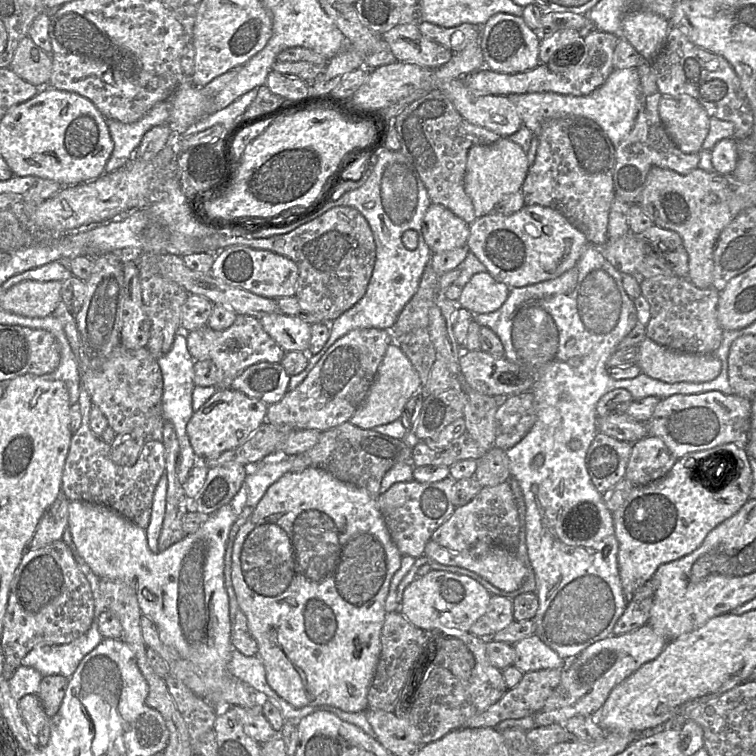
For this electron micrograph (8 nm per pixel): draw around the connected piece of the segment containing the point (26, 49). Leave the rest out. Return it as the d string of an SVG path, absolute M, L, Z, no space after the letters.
M26 36L14 53L10 69L26 82L38 86L49 81L52 58Z

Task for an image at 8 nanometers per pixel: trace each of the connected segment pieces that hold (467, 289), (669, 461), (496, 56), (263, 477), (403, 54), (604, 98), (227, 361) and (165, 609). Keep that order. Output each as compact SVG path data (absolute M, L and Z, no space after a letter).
M487 271L476 273L462 288L459 307L473 314L498 310L509 296L510 288L495 280Z
M648 435L632 444L625 479L635 486L648 485L664 477L676 461L663 440Z
M497 13L481 28L484 62L486 67L494 72L514 74L533 69L540 63L540 42L536 32L528 27L522 16Z
M274 453L262 459L245 479L247 506L256 507L267 489L288 472L298 472L307 468L300 455Z
M420 20L397 25L382 37L390 46L397 61L435 69L446 64L453 52L447 47L426 38L419 30Z
M636 68L615 69L604 84L586 96L541 92L510 94L507 97L514 104L523 125L536 136L549 119L580 115L594 120L616 147L629 134L636 121L640 108L640 77Z
M237 315L235 322L226 330L215 331L208 325L196 330L186 332L187 348L195 361L211 360L219 369L219 382L217 388L229 388L231 382L251 365L268 362L280 363L285 355L285 351L265 332L260 320L249 315Z
M75 500L70 502L69 507L69 519L68 519L68 528L71 531L72 539L75 544L75 547L80 554L80 556L85 560L85 562L89 565L91 570L100 578L111 578L116 580L123 581L134 581L135 589L137 594L137 600L141 609L142 614L149 617L156 625L160 640L168 645L173 647L178 651L178 653L187 661L191 663L194 667L194 672L200 677L203 681L204 686L207 689L212 690L220 690L221 683L224 681L226 677L234 677L227 671L227 666L229 660L231 658L232 651L235 650L231 644L231 621L229 618L229 600L228 594L225 588L224 582L224 556L226 551L226 546L229 538L229 533L232 528L232 525L237 519L231 504L226 504L219 508L217 511L208 515L205 522L201 525L201 527L193 532L186 534L186 536L171 545L166 551L155 554L153 553L149 547L147 542L146 530L137 526L115 510L109 508L106 505L87 502L82 500Z

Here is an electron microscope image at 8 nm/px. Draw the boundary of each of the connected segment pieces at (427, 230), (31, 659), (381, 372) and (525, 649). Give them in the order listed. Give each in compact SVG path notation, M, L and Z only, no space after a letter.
M432 203L426 211L422 232L431 253L468 246L469 224L439 204Z
M93 619L89 630L68 644L37 644L22 659L21 665L36 669L45 677L62 675L70 678L81 660L103 640L98 621Z
M392 342L386 349L365 400L349 422L362 429L373 429L400 420L407 401L420 389L421 381L417 371L400 347Z
M536 635L517 642L514 650L516 655L513 666L523 673L564 668L564 660Z

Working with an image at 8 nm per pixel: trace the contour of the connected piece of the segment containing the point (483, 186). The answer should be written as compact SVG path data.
M508 137L490 145L474 145L467 155L464 188L470 197L476 218L491 213L507 195L521 190L530 169L527 152Z

